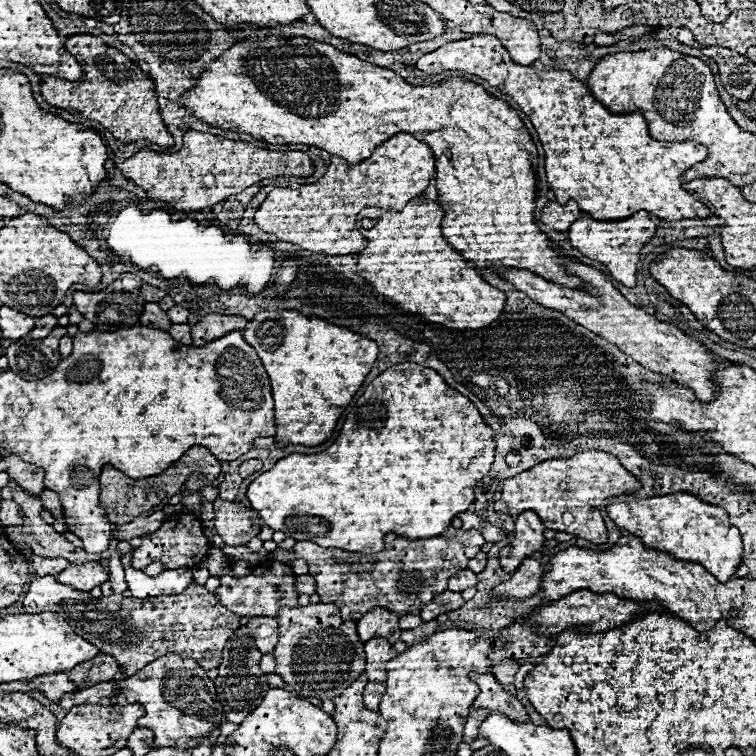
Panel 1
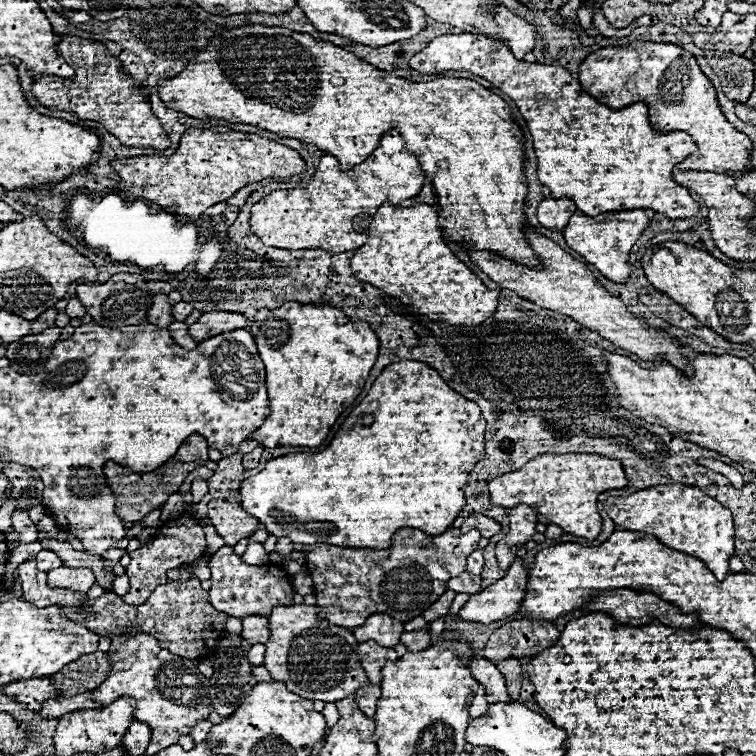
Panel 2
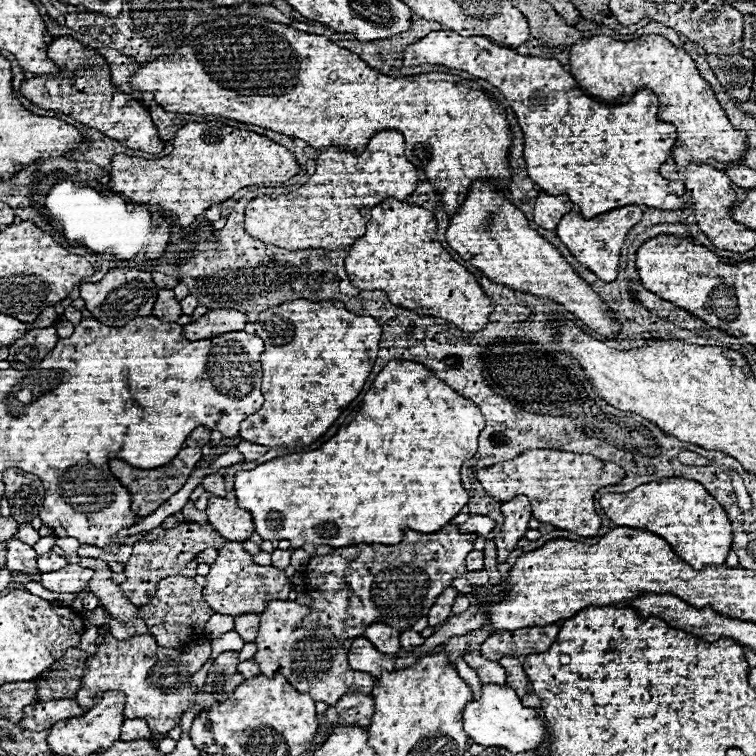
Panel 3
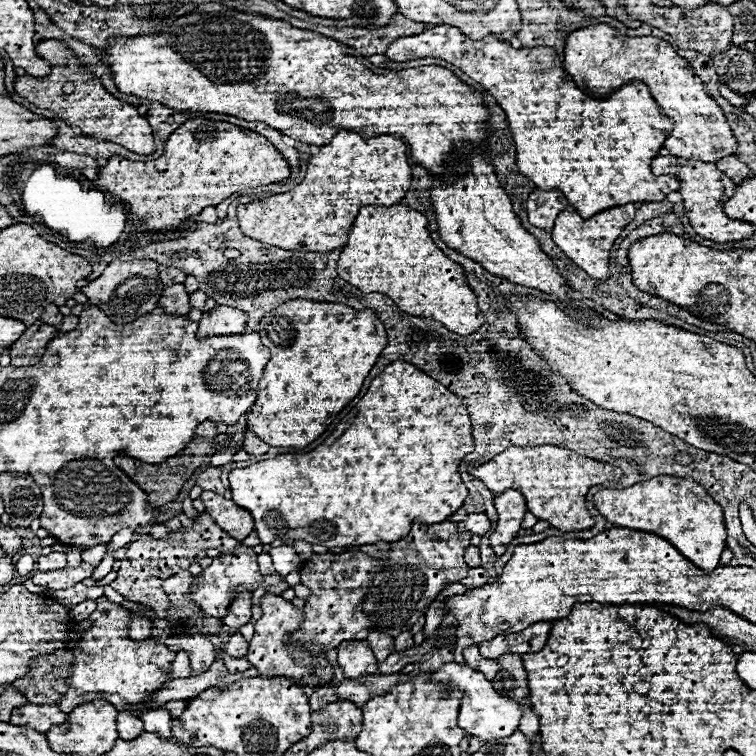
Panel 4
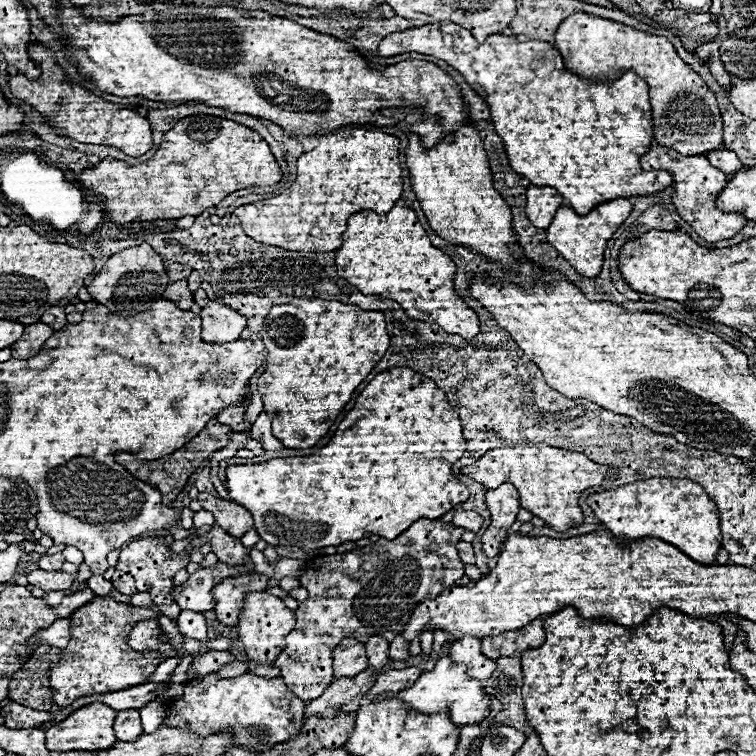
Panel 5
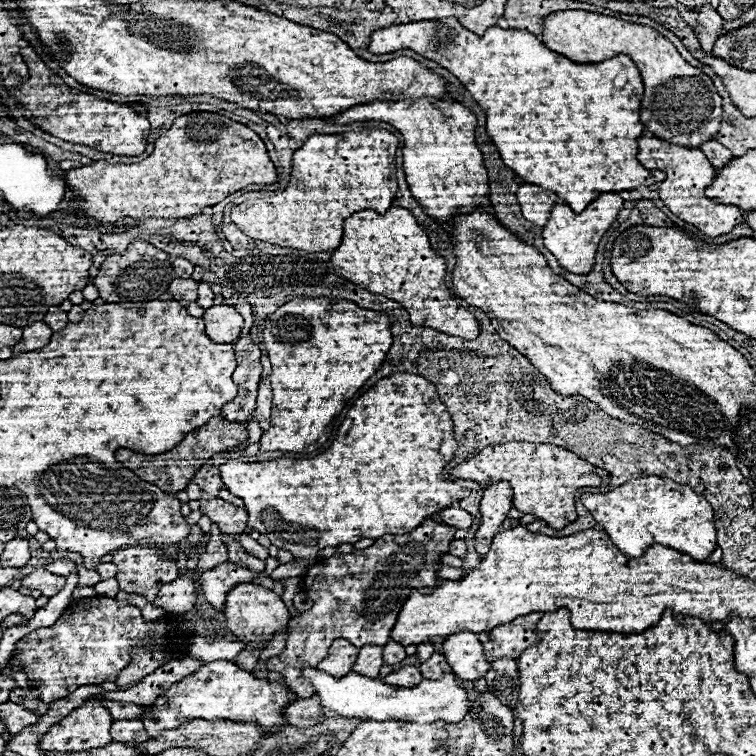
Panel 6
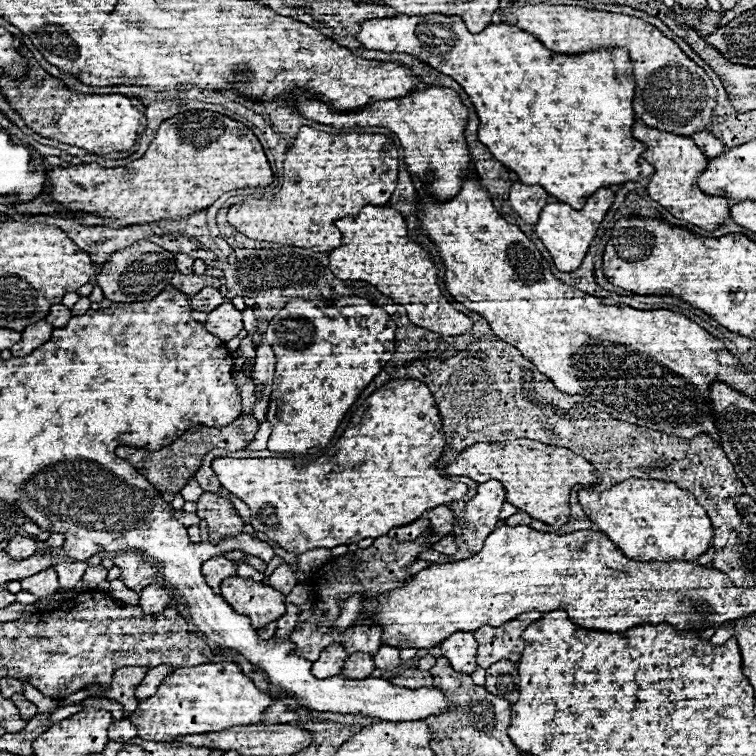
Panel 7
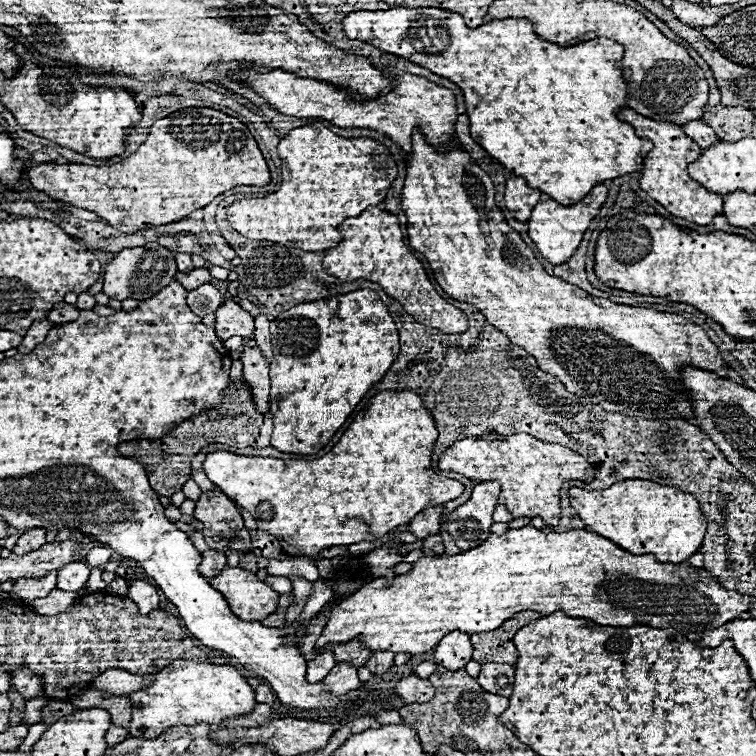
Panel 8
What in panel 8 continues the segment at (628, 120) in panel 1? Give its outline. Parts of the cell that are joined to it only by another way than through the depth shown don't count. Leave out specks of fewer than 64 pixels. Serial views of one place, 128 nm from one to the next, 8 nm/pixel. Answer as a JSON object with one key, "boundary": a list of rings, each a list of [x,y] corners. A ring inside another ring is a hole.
{"boundary":[[[440,8],[362,10],[348,14],[342,24],[348,38],[368,42],[382,52],[426,66],[434,74],[458,84],[464,90],[472,138],[512,174],[522,176],[532,188],[540,188],[564,206],[578,204],[596,184],[638,172],[640,160],[652,148],[650,140],[638,138],[634,128],[618,118],[626,106],[628,90],[622,70],[624,46],[614,40],[594,38],[560,48],[536,36],[532,24],[524,18],[492,20],[472,30],[460,14]]]}

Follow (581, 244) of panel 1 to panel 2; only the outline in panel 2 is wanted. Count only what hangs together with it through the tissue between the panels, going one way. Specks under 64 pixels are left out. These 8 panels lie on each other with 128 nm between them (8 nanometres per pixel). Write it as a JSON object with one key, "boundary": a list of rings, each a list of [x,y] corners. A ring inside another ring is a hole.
{"boundary":[[[626,210],[626,212],[608,212],[600,216],[586,216],[586,214],[574,214],[564,228],[566,244],[584,256],[586,262],[594,264],[608,280],[624,284],[630,278],[630,264],[628,256],[636,240],[642,236],[642,232],[648,228],[650,218],[644,210]]]}

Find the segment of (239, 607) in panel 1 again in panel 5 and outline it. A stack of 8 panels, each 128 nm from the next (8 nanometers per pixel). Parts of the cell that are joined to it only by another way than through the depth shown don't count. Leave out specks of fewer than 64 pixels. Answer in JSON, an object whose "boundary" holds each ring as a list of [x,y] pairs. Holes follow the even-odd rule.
{"boundary":[[[218,562],[210,568],[200,568],[198,572],[190,574],[190,578],[172,590],[172,598],[182,610],[194,610],[194,612],[208,612],[216,608],[216,600],[212,596],[212,588],[226,580],[240,574],[250,574],[254,570],[242,566],[228,566],[224,562]]]}

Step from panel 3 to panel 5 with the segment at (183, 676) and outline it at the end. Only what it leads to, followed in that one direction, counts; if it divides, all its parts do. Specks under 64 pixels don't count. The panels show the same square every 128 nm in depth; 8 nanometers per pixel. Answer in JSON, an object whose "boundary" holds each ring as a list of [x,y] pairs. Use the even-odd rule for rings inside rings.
{"boundary":[[[94,596],[92,602],[84,604],[70,616],[72,640],[68,648],[62,650],[62,660],[52,668],[50,688],[52,700],[60,708],[70,706],[74,700],[90,694],[108,694],[126,690],[138,684],[146,684],[158,664],[164,660],[158,652],[136,652],[128,642],[130,628],[144,618],[154,616],[148,608],[134,608],[112,598]]]}

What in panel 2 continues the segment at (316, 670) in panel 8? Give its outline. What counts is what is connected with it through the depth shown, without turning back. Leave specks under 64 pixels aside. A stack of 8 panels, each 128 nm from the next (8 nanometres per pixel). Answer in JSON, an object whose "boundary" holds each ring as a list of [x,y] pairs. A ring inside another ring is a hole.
{"boundary":[[[366,642],[360,644],[360,662],[368,674],[368,680],[372,684],[380,684],[380,670],[384,668],[386,662],[396,662],[398,654],[394,648],[382,648],[380,644]]]}

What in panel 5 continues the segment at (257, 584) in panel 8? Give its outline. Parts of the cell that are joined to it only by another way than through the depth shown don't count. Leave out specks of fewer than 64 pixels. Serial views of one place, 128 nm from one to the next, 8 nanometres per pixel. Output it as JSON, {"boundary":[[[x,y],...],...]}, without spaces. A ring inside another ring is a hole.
{"boundary":[[[250,592],[246,596],[244,612],[242,612],[240,624],[238,624],[238,636],[246,650],[248,660],[264,664],[264,666],[272,666],[274,658],[278,658],[278,654],[284,648],[286,634],[290,634],[294,630],[294,624],[296,624],[294,612],[288,610],[286,604],[278,596],[272,596],[268,592]]]}

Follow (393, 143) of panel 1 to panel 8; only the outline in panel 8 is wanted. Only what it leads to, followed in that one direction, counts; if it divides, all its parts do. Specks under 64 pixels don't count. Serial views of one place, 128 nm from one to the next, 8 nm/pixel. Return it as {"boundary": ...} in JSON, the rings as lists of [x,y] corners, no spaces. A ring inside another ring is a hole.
{"boundary":[[[316,122],[310,126],[294,128],[278,144],[278,154],[282,160],[282,184],[280,190],[266,198],[238,200],[228,208],[230,226],[250,240],[266,240],[284,244],[300,250],[328,250],[338,246],[340,234],[338,224],[346,218],[360,216],[368,206],[376,206],[386,198],[388,188],[398,176],[396,160],[390,150],[370,138],[342,138],[328,130],[324,124]]]}

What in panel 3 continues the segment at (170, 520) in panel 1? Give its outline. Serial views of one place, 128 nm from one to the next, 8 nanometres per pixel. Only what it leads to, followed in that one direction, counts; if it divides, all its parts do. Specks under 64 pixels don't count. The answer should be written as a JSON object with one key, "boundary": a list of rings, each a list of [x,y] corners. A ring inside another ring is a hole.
{"boundary":[[[184,522],[176,528],[166,530],[164,538],[154,540],[154,542],[136,542],[132,546],[132,556],[126,562],[126,582],[120,584],[124,596],[136,604],[148,604],[152,600],[152,596],[156,594],[156,584],[166,578],[166,576],[174,576],[180,574],[180,570],[192,562],[196,558],[196,554],[204,552],[206,548],[222,548],[222,544],[226,544],[226,540],[222,540],[222,536],[218,536],[218,532],[214,532],[212,526],[204,526],[204,524],[196,524],[196,522]]]}

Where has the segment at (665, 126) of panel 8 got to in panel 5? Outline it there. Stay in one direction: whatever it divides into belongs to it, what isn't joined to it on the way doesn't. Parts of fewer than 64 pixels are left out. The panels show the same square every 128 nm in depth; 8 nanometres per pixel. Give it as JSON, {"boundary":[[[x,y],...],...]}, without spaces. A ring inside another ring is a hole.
{"boundary":[[[652,146],[642,156],[640,162],[642,162],[644,170],[666,170],[672,174],[672,178],[674,178],[672,202],[674,202],[678,214],[682,216],[682,220],[686,220],[696,230],[696,234],[702,236],[706,242],[716,244],[722,240],[730,240],[748,224],[748,220],[742,214],[722,212],[716,208],[716,198],[728,184],[728,176],[724,172],[720,172],[718,168],[714,168],[706,160],[706,156],[682,156],[682,154],[674,152],[672,148]]]}

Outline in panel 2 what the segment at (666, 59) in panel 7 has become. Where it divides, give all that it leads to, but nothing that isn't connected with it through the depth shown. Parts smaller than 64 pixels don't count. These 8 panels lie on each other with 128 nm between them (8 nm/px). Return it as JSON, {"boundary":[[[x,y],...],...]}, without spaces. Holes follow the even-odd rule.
{"boundary":[[[634,40],[626,46],[602,48],[588,54],[580,64],[580,84],[584,92],[606,106],[620,110],[634,102],[646,102],[650,124],[656,132],[686,132],[698,144],[698,152],[676,166],[676,172],[716,172],[732,178],[752,170],[752,140],[738,132],[722,114],[716,90],[700,70],[696,58],[668,42]]]}

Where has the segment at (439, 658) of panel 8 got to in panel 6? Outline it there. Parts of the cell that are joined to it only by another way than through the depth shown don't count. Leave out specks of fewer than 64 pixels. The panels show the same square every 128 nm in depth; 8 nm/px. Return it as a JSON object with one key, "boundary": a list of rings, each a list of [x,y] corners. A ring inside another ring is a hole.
{"boundary":[[[458,632],[444,640],[444,656],[452,672],[462,680],[480,680],[490,670],[490,662],[484,658],[484,648],[474,632]]]}

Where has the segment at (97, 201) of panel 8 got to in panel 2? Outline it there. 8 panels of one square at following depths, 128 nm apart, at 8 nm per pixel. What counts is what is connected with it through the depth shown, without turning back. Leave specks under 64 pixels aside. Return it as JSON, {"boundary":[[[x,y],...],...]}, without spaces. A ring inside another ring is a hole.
{"boundary":[[[188,128],[172,156],[132,156],[114,160],[112,168],[126,184],[130,198],[144,198],[172,214],[196,220],[208,206],[226,202],[240,188],[266,178],[290,178],[306,170],[304,158],[274,140],[236,130]]]}

